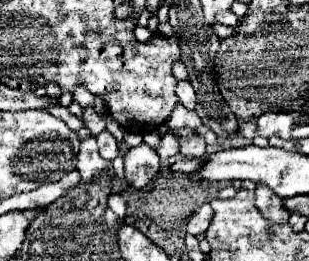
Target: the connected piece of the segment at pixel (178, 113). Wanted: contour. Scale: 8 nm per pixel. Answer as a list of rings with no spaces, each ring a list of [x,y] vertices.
[[[178,103],[178,105],[174,107],[170,119],[166,121],[166,125],[168,125],[170,129],[182,129],[182,127],[192,127],[192,129],[196,129],[196,127],[202,125],[202,121],[200,121],[200,117],[196,115],[196,111],[190,111],[190,109],[186,109],[182,103]]]

